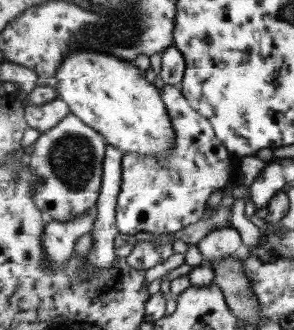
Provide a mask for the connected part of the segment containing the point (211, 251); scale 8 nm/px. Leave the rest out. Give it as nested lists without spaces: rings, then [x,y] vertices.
[[[230,226],[210,232],[196,246],[203,260],[220,263],[227,255],[237,253],[242,244],[241,233],[234,226]]]

